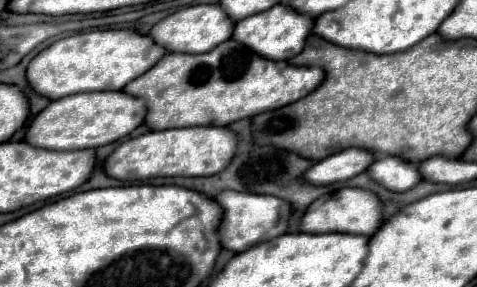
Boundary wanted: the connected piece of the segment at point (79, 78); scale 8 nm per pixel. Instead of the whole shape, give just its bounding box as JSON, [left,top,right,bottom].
[26,30,166,100]

